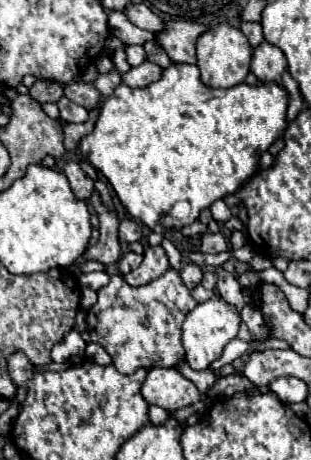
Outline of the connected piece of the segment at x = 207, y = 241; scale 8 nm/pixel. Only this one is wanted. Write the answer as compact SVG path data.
M205 233L199 250L203 253L220 253L227 251L227 240L221 233Z

